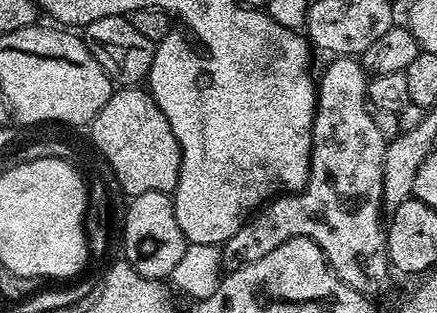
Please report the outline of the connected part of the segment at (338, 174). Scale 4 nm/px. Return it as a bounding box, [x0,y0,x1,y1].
[224,58,392,294]

